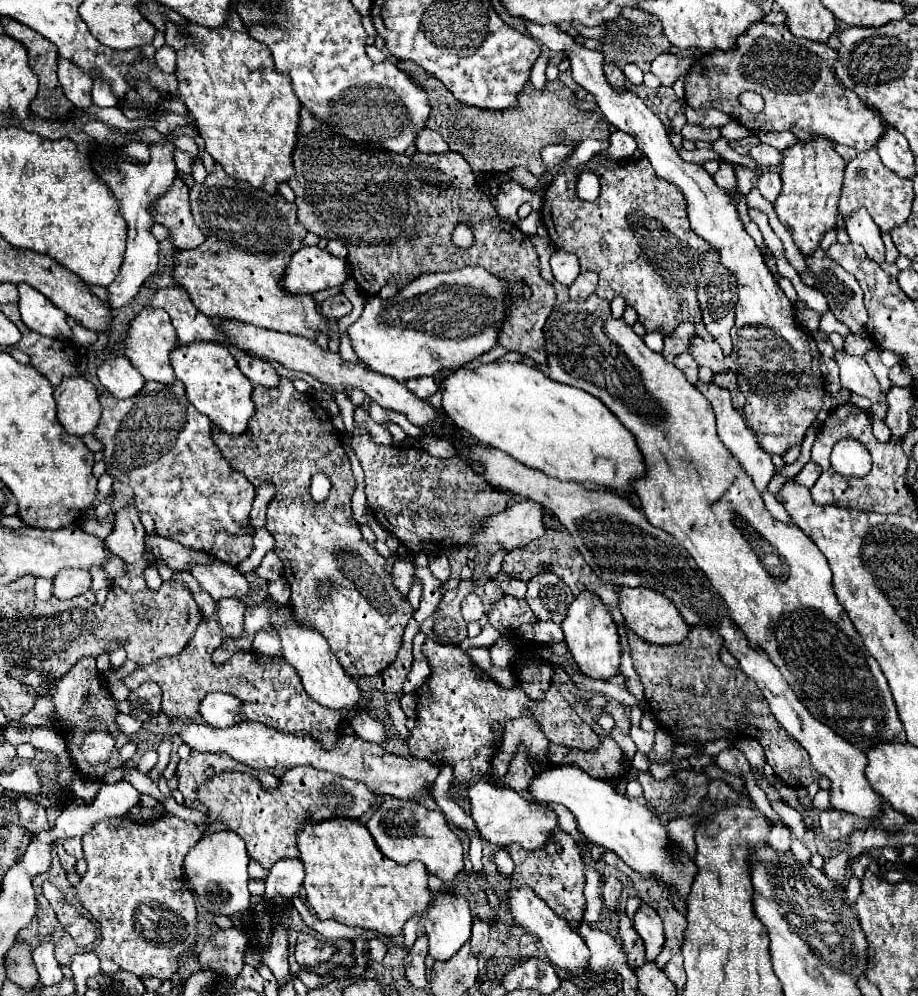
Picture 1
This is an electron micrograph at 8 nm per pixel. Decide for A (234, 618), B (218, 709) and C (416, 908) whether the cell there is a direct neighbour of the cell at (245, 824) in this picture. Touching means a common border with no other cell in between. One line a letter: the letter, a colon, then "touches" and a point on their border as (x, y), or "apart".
A: apart
B: apart
C: touches (319, 821)

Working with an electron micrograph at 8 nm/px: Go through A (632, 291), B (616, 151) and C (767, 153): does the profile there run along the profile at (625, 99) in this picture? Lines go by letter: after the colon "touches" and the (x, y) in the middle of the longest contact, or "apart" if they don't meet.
A: touches (683, 201)
B: touches (627, 134)
C: apart

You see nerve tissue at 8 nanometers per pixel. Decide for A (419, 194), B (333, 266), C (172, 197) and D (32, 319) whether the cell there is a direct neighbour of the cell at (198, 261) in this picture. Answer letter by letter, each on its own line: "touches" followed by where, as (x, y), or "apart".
A: touches (298, 220)
B: touches (283, 275)
C: touches (195, 224)
D: apart

